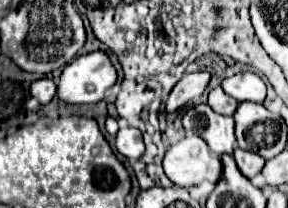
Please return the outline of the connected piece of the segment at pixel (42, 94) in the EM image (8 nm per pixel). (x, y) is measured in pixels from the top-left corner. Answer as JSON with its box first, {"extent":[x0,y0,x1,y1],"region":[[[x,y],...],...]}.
{"extent":[31,79,57,103],"region":[[[37,79],[31,85],[31,95],[37,97],[39,103],[49,103],[57,93],[57,85],[51,79]]]}

